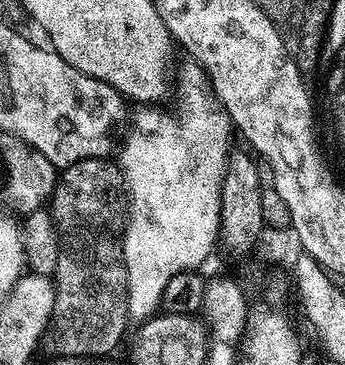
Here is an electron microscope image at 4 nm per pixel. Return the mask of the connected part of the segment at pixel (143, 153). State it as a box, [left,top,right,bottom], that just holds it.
[118,75,234,319]

